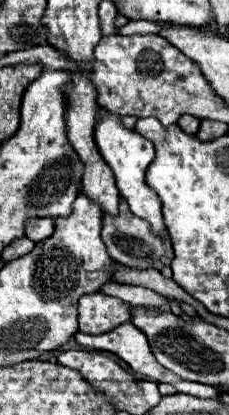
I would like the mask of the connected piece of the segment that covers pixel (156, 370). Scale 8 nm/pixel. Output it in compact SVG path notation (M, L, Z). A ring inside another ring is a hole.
M125 322L125 324L121 324L121 326L117 326L115 330L105 332L105 334L83 334L83 332L77 332L77 334L75 334L75 340L77 340L83 348L105 350L105 352L117 354L121 360L125 360L125 362L131 366L133 372L137 372L137 374L141 374L141 376L147 376L147 378L151 378L151 380L157 380L157 382L167 382L167 384L175 386L177 392L189 394L189 388L193 388L193 382L181 380L179 376L175 376L173 372L169 372L167 368L163 368L161 364L157 364L155 356L153 356L151 350L149 350L147 336L145 336L137 326L133 326L133 322Z

